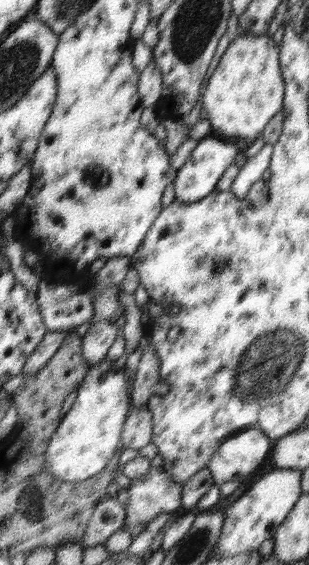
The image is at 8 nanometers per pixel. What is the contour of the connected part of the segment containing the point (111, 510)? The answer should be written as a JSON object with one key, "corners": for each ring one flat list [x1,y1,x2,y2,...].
{"corners":[[112,492,107,497,103,497,93,509,82,539,82,547,103,544,113,533,124,529,125,518,124,505,117,501]]}

